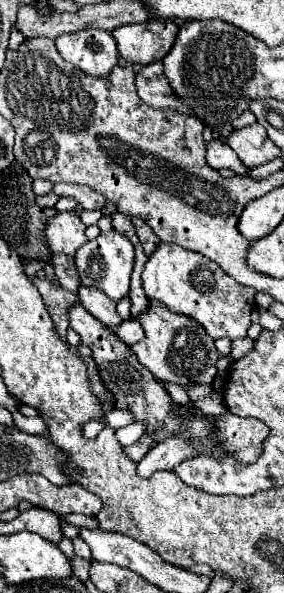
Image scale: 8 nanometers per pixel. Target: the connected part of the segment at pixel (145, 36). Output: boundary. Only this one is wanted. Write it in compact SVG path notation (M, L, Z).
M148 21L138 25L122 25L114 29L114 39L120 55L132 65L148 65L150 61L162 61L172 49L178 37L178 25L174 21Z

